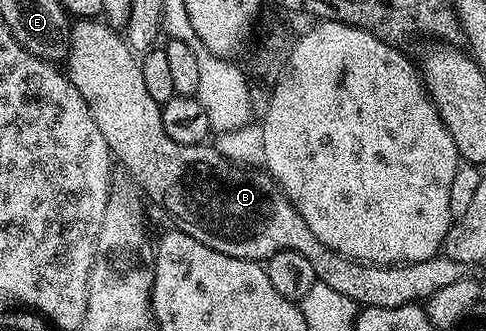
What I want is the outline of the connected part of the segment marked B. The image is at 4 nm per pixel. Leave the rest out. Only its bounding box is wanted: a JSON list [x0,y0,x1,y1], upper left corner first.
[66,20,468,308]

